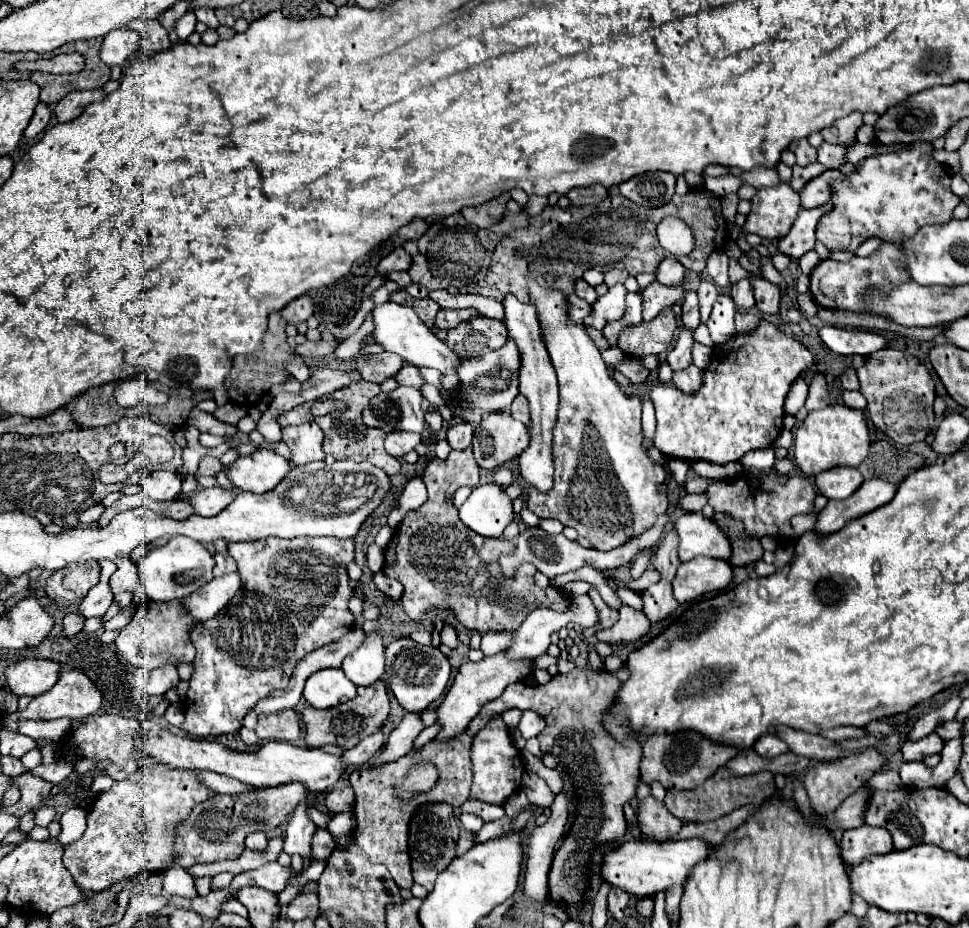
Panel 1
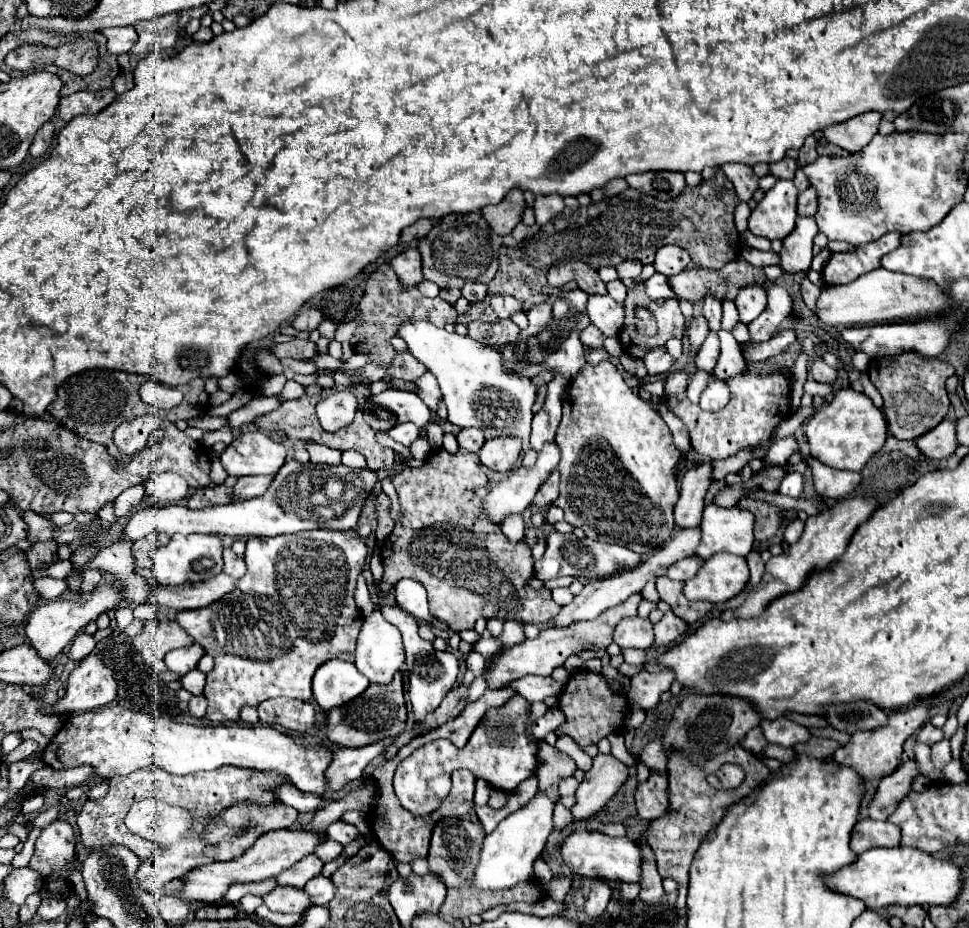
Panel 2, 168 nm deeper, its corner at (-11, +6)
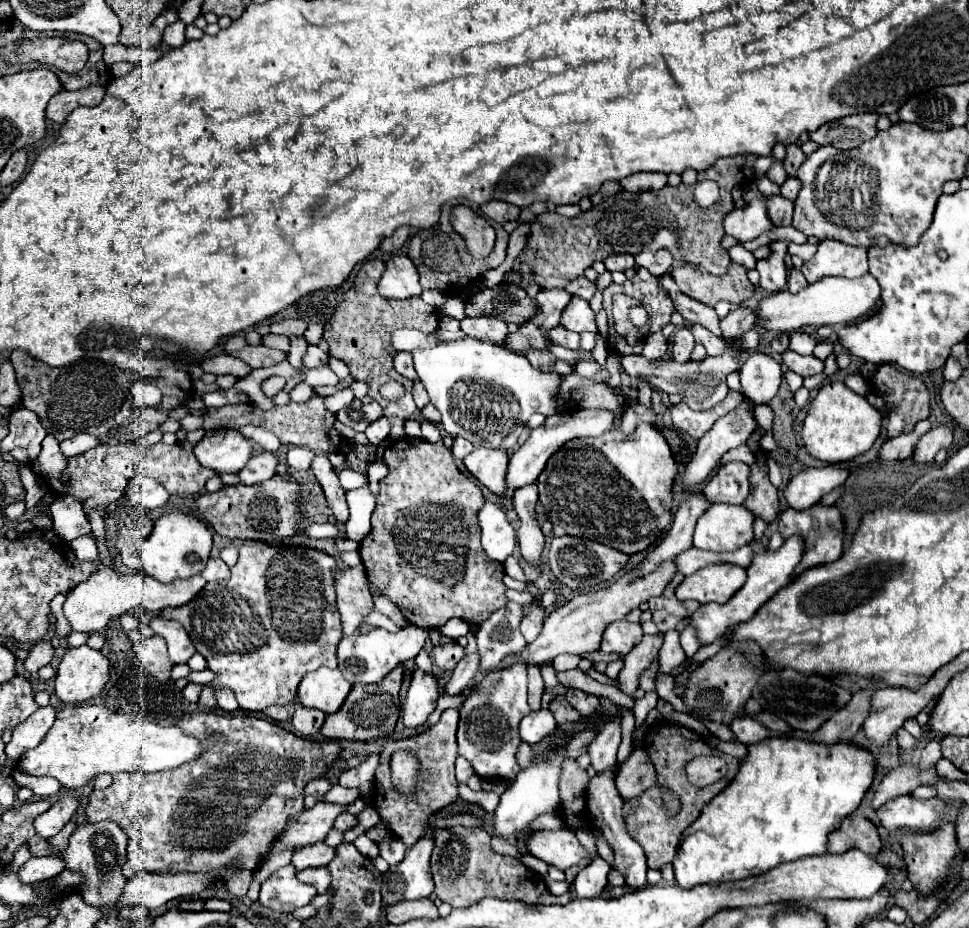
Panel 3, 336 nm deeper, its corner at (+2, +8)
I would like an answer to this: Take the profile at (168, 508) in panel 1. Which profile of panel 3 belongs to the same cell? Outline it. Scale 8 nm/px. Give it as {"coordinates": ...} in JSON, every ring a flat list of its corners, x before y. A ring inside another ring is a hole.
{"coordinates":[[274,476,264,484,256,486,224,486,218,492,202,492,194,498,194,514,202,516,220,536,228,538,250,538,264,542,278,542,284,536,298,532,300,508,298,508,298,482,290,476]]}

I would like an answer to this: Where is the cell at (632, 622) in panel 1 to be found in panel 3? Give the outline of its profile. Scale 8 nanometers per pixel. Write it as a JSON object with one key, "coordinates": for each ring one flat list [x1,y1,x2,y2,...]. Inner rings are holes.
{"coordinates":[[616,620,608,624,604,638,602,638,602,652,616,652,616,654,628,654,636,642,642,640,642,628,640,624,628,622,628,620]]}

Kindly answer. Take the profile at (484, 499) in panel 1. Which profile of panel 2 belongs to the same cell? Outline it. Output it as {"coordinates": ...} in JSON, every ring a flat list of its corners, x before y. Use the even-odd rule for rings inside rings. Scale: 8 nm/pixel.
{"coordinates":[[549,442,543,446,543,450,537,454,537,462,533,466,523,466,523,468,515,468,513,472,509,472,509,476,497,484,495,488,491,488,491,492,487,494,487,498,483,500,483,510,485,514,493,520,493,522,501,522,507,514,521,514,527,506,531,506,537,490,541,488,541,484,549,478,549,474,557,468,561,458,559,446,555,442]]}

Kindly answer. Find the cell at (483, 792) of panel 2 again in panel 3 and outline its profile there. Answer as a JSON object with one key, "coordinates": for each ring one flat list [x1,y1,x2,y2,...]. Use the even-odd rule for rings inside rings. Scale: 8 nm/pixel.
{"coordinates":[[458,756,456,758,456,778,458,778,458,782,466,782,472,774,474,774,472,766,462,756]]}

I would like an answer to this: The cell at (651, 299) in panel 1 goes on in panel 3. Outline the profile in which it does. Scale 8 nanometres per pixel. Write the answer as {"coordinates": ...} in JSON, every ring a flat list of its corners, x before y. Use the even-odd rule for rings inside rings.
{"coordinates":[[734,262,722,276,712,276,706,270,690,264,674,266,670,274,686,296,706,306,714,306,720,300,742,304,746,298,754,294,754,286,746,276,746,268]]}

